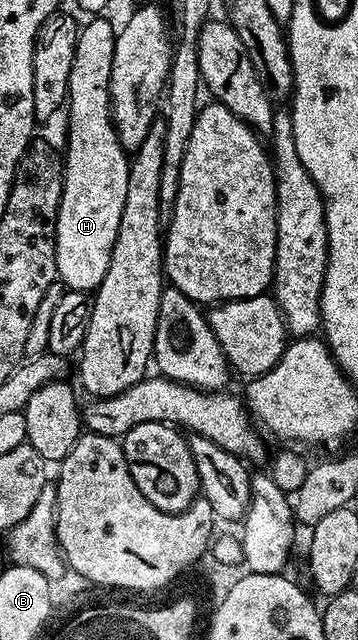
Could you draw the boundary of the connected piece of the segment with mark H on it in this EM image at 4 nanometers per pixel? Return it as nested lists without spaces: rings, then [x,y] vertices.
[[[93,17],[90,23],[80,28],[77,32],[77,44],[75,45],[75,61],[71,61],[71,81],[69,82],[69,97],[67,100],[67,115],[69,111],[69,144],[63,147],[63,166],[65,180],[63,181],[63,197],[57,214],[57,279],[64,283],[71,291],[96,292],[97,286],[103,281],[107,273],[107,265],[111,261],[111,249],[115,245],[115,237],[119,233],[119,217],[123,217],[123,201],[127,201],[127,177],[129,176],[130,156],[125,146],[119,141],[117,131],[113,128],[113,115],[109,112],[109,82],[111,81],[111,61],[115,57],[115,41],[117,32],[104,17]]]

